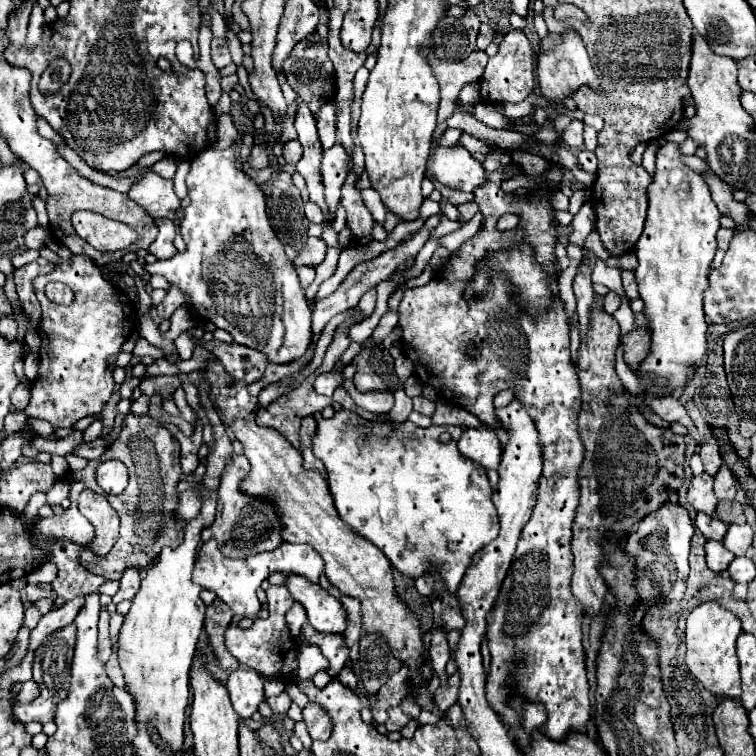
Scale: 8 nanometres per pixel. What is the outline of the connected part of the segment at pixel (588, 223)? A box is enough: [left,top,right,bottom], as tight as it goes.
[569,203,596,246]

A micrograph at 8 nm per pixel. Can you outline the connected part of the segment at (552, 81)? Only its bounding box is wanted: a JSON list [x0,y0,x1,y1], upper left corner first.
[538,31,600,103]

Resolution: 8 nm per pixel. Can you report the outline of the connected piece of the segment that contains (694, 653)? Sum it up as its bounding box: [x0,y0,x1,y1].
[684,601,740,697]

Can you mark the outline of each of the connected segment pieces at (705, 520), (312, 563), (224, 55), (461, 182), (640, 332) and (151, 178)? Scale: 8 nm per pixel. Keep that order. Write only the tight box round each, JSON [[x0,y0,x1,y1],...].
[[696,513,728,541],[194,541,324,619],[212,37,232,69],[428,145,486,191],[624,313,648,373],[128,171,180,219]]

